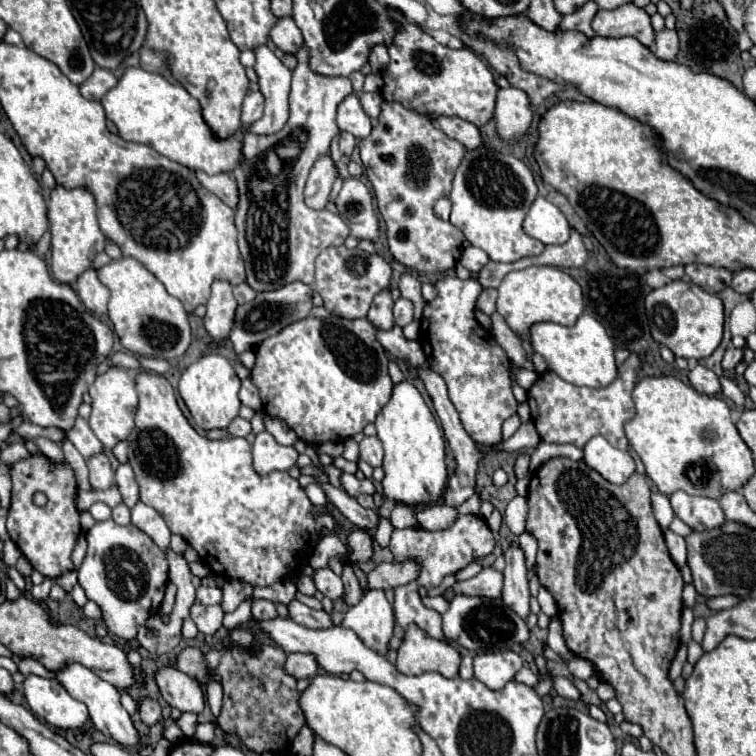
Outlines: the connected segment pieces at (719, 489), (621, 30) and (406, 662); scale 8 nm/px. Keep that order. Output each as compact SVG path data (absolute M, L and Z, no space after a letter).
M674 376L642 378L632 398L636 416L626 424L626 438L662 494L684 490L692 496L720 500L722 494L738 490L754 474L752 452L740 438L722 398L700 394Z
M624 4L616 10L598 10L598 14L592 20L592 28L602 38L632 36L638 38L638 42L642 42L646 48L654 44L650 16L634 4Z
M410 626L406 628L404 640L398 648L396 668L406 676L440 672L444 678L456 678L460 668L460 654L454 646L430 638L418 626Z

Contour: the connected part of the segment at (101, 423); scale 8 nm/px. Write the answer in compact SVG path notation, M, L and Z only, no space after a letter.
M112 366L108 372L100 374L94 384L90 386L90 396L92 396L92 414L88 418L90 428L98 436L98 440L104 444L106 450L114 448L120 440L126 440L128 434L134 430L134 414L138 406L138 394L136 394L136 382L132 376L122 370Z

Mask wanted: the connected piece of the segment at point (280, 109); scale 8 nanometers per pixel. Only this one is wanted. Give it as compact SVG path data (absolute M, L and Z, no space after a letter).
M258 78L260 92L266 98L264 116L258 122L252 122L246 132L252 134L276 134L282 130L288 118L288 94L290 78Z

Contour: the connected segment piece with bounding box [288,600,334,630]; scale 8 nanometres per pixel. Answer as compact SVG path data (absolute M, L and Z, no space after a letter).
M292 600L290 606L290 618L296 622L296 624L302 624L306 628L314 628L314 630L324 630L324 628L332 628L332 618L324 612L324 610L312 610L308 608L306 604L298 602L298 600Z

